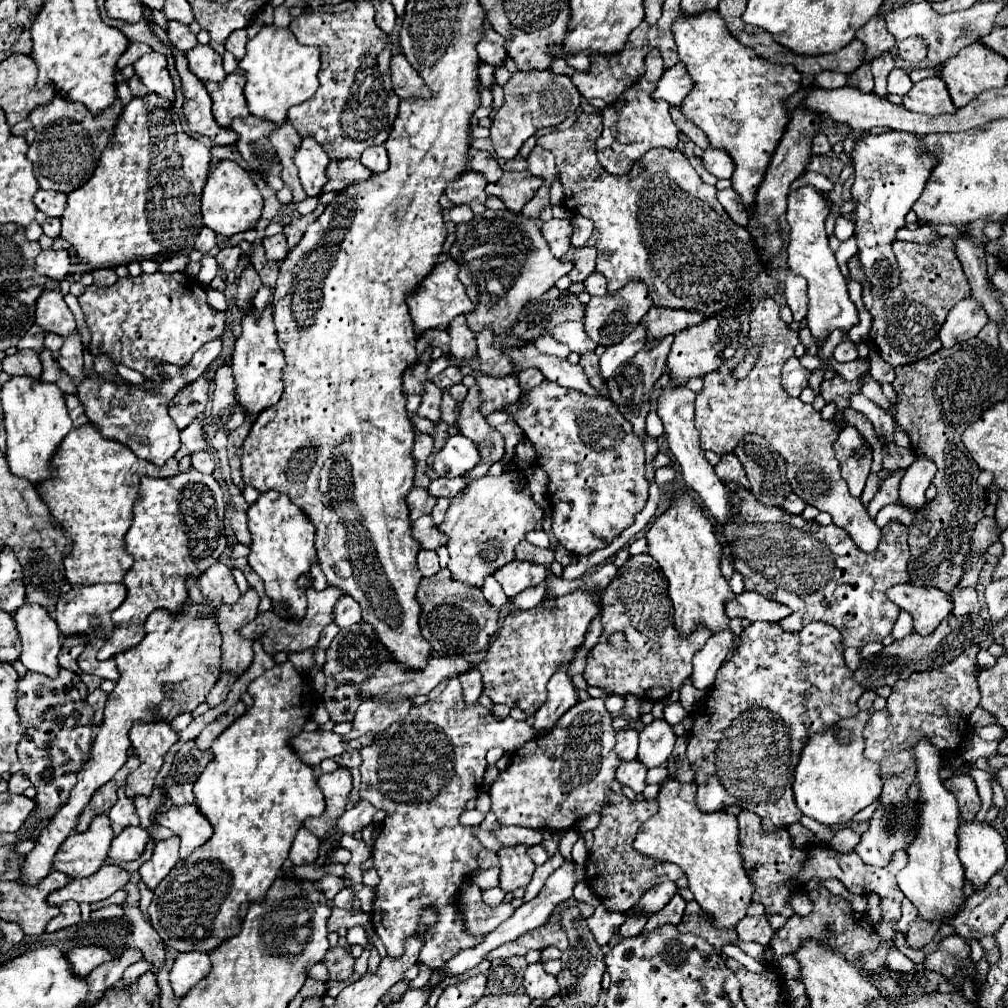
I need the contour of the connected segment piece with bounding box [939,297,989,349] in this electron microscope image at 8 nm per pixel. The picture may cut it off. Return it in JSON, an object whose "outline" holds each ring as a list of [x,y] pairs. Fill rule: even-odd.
{"outline":[[[969,297],[965,301],[959,301],[947,315],[945,325],[939,331],[939,339],[943,347],[953,347],[957,343],[963,343],[971,337],[977,337],[977,333],[987,325],[989,317],[981,305]]]}

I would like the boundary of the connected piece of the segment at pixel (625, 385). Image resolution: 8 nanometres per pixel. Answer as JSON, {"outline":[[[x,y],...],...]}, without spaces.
{"outline":[[[665,337],[657,347],[649,349],[641,349],[633,359],[629,359],[621,369],[617,369],[613,373],[613,377],[607,381],[609,387],[609,397],[615,405],[619,405],[619,411],[623,411],[623,417],[627,417],[627,421],[633,425],[635,435],[643,441],[645,437],[645,421],[647,415],[651,411],[651,389],[655,385],[655,381],[661,377],[663,369],[665,369],[665,361],[669,355],[669,347],[673,343],[673,337]]]}

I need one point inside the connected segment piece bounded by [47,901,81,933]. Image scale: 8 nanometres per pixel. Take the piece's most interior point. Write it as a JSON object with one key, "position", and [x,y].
{"position":[69,915]}

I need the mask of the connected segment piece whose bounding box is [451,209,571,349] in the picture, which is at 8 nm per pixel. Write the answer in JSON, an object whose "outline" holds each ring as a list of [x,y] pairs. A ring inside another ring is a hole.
{"outline":[[[487,209],[483,215],[475,215],[471,223],[457,225],[457,239],[451,247],[451,257],[461,267],[459,281],[465,285],[469,299],[477,307],[467,315],[469,329],[479,333],[485,327],[491,327],[495,335],[503,337],[503,349],[525,345],[521,337],[507,335],[523,305],[547,293],[559,277],[571,271],[571,263],[555,259],[549,251],[549,245],[541,235],[539,219],[523,219],[509,209]]]}

